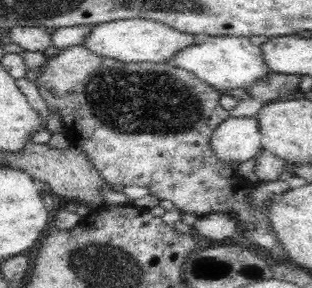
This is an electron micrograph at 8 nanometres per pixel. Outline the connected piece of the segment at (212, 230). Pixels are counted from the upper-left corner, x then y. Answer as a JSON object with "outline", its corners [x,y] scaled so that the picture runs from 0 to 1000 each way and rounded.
{"outline":[[[679,740],[635,750],[615,795],[615,806],[638,823],[712,837],[731,830],[731,823],[763,823],[772,792],[756,753],[737,743]]]}

